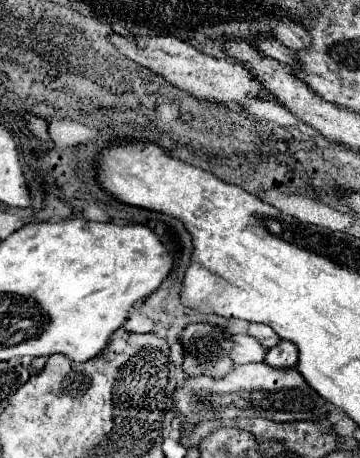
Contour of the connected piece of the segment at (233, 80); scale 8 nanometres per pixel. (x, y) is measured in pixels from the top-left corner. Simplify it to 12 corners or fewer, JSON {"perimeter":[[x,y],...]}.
{"perimeter":[[173,36],[109,42],[177,88],[219,104],[271,96],[229,58]]}

